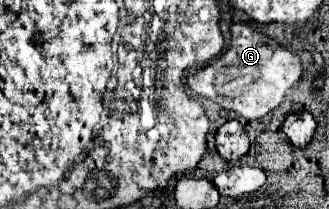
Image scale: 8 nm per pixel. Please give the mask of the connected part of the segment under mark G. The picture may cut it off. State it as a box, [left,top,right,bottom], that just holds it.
[188,23,304,121]

